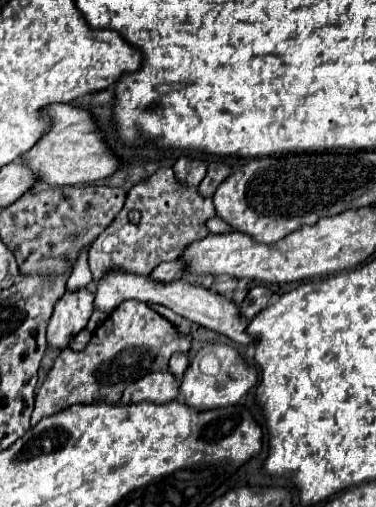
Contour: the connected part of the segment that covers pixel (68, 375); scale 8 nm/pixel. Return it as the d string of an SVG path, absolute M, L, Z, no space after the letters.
M125 300L111 316L93 332L93 338L81 352L65 348L53 362L43 386L35 396L35 410L31 416L31 426L41 418L53 416L71 404L91 404L105 402L117 404L123 390L143 378L149 372L167 370L169 358L175 352L189 352L191 338L179 336L177 330L145 302Z

